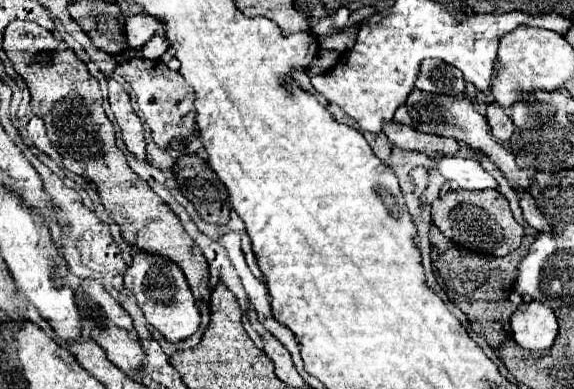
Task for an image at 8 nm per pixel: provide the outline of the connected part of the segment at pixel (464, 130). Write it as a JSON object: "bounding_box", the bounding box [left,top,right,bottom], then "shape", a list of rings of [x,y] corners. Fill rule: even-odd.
{"bounding_box":[405,89,531,193],"shape":[[[413,89],[411,95],[407,97],[405,103],[411,123],[417,131],[421,133],[433,133],[433,135],[441,135],[441,137],[451,137],[457,139],[459,143],[465,143],[469,149],[473,151],[481,151],[501,173],[503,177],[509,181],[509,185],[519,193],[519,191],[527,191],[531,185],[531,179],[527,175],[527,171],[519,169],[515,163],[515,157],[497,141],[493,141],[491,133],[489,133],[489,125],[487,119],[481,117],[481,113],[475,109],[473,101],[465,95],[457,95],[457,97],[449,97],[449,95],[435,95],[435,93],[425,93],[419,89]]]}

